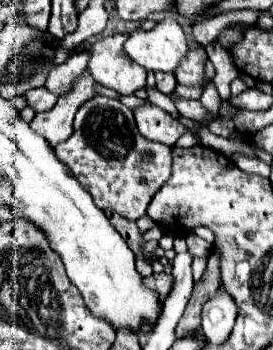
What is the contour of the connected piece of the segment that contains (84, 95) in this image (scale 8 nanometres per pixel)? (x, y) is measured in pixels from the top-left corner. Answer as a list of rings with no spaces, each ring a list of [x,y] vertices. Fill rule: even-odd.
[[[85,72],[83,78],[79,78],[73,84],[73,90],[65,96],[59,98],[59,102],[43,114],[35,114],[35,118],[31,120],[31,128],[41,134],[51,148],[55,148],[59,142],[65,142],[71,134],[73,134],[73,116],[77,112],[77,108],[85,102],[91,100],[95,96],[93,86],[97,82],[93,80],[93,76],[89,72]]]

